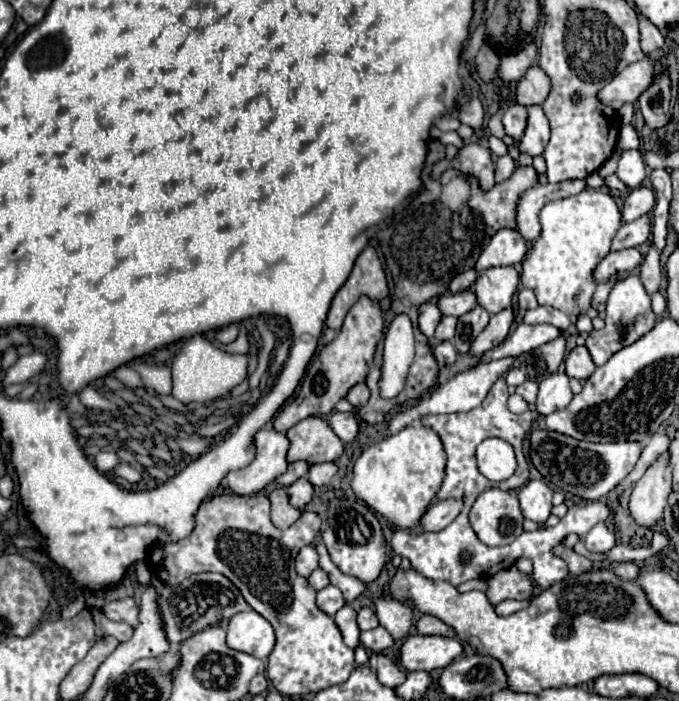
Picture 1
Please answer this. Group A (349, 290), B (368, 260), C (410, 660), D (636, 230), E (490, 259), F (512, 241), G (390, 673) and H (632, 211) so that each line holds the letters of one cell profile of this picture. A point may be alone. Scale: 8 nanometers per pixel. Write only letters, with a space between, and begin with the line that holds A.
A B
C
D
E F
G
H

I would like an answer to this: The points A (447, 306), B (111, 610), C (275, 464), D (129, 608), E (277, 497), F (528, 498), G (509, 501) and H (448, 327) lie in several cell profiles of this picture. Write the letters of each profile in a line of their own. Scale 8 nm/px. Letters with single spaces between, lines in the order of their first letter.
A
B D
C
E
F
G
H

